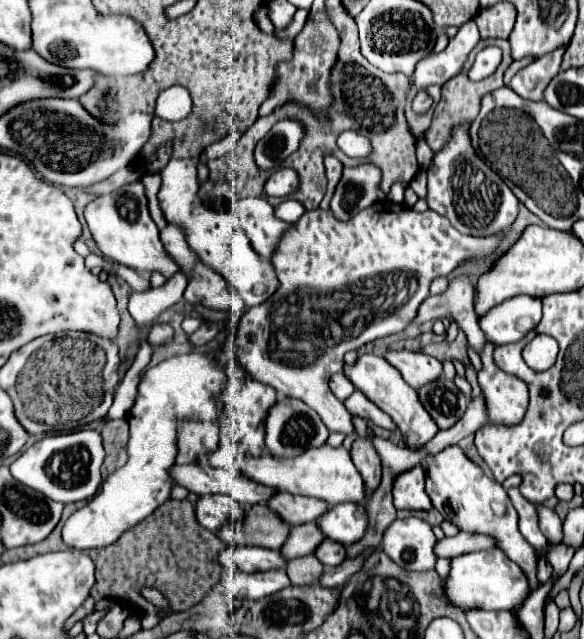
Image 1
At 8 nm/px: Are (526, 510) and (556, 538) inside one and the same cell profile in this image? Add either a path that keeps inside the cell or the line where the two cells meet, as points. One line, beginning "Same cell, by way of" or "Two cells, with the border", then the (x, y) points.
Two cells, with the border (535, 503), (536, 510), (538, 511), (538, 526), (540, 527), (542, 534), (544, 534), (544, 536), (548, 539), (549, 544)

